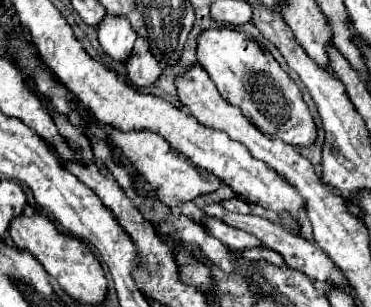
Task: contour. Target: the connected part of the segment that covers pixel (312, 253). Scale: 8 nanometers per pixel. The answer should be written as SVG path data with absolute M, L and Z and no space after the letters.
M210 205L210 207L204 207L202 209L206 215L214 215L214 217L220 217L220 219L224 219L224 223L228 223L228 225L232 225L232 227L236 227L236 229L244 229L246 233L252 233L254 237L258 237L268 249L272 249L272 251L278 251L282 257L284 257L284 263L288 265L288 267L294 267L294 269L300 269L302 273L306 273L310 279L332 279L332 283L334 285L342 285L344 289L348 289L348 283L344 281L344 277L342 277L342 273L334 267L334 263L330 261L330 257L326 257L326 253L318 247L318 245L314 245L314 243L310 243L310 241L306 241L304 237L300 237L300 235L296 235L296 233L292 233L290 229L286 229L284 225L280 225L280 223L270 223L268 219L262 219L262 217L256 217L256 215L236 215L236 213L224 213L222 209L220 209L220 205Z

